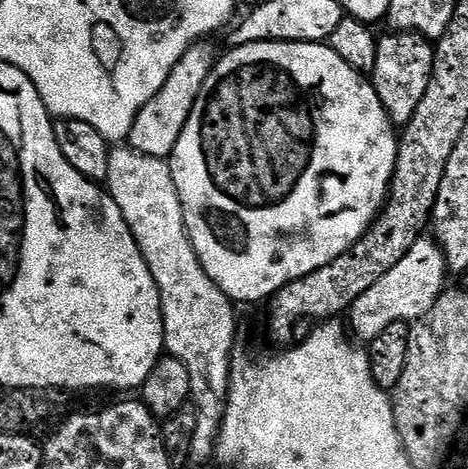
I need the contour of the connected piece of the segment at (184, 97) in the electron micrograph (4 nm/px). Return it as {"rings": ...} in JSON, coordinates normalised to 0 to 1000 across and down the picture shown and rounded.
{"rings":[[[434,98],[400,102],[387,130],[378,130],[378,139],[361,156],[353,181],[344,181],[340,196],[293,241],[276,290],[282,322],[297,322],[303,330],[338,339],[357,339],[372,324],[382,299],[400,279],[404,241],[412,232],[417,209],[429,198],[429,181],[447,164],[453,143],[464,132],[464,117]]]}

